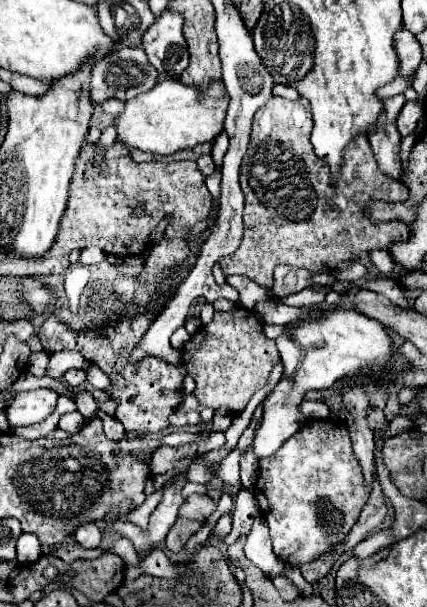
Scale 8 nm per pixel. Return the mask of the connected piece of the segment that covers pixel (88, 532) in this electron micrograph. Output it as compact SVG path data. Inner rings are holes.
M85 523L75 529L75 541L85 549L95 549L101 543L101 531L95 523Z

